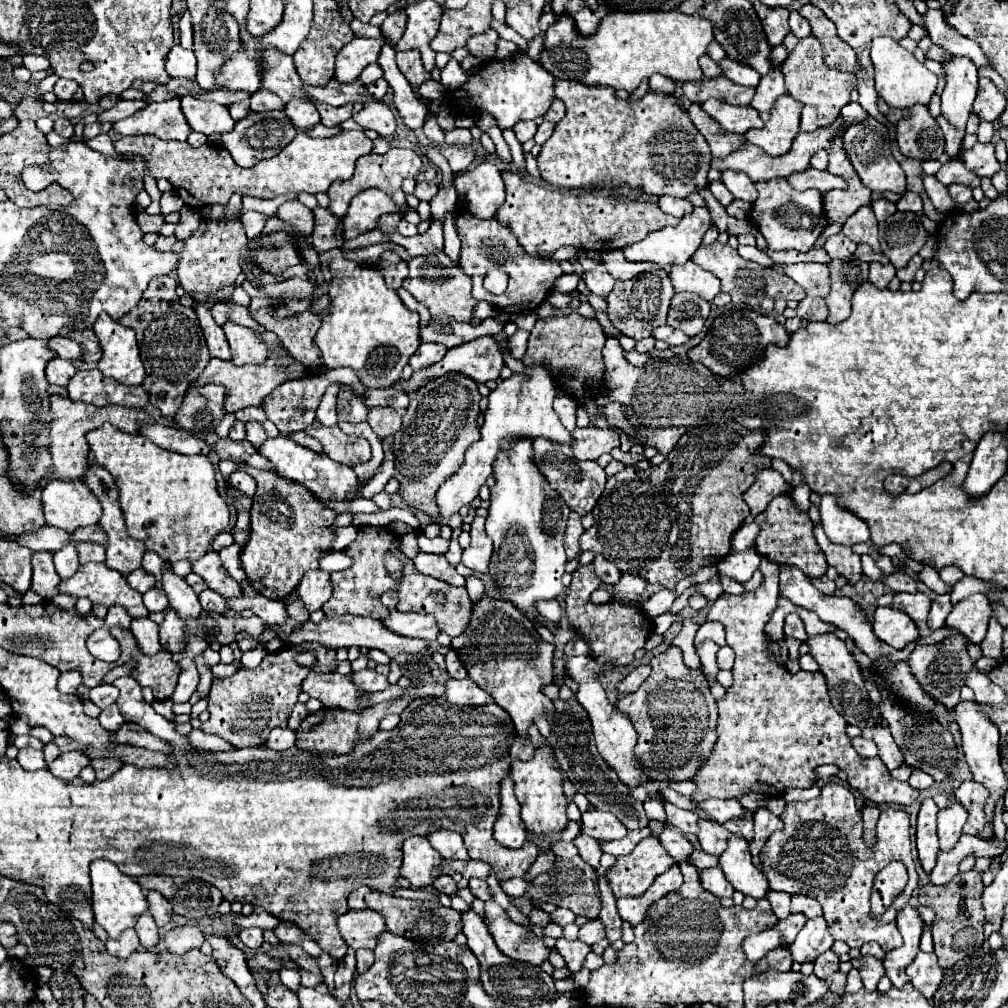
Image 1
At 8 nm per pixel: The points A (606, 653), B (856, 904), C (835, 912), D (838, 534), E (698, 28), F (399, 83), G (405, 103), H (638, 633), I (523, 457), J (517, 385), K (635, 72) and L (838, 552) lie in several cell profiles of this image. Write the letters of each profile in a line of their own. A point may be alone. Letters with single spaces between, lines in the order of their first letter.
A H
B C
D
E K
F G
I
J
L

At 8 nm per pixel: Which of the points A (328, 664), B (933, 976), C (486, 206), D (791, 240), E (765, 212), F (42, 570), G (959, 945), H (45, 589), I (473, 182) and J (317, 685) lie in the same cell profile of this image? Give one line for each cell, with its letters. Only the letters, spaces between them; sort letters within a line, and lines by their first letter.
A
B
C I
D E
F H
G
J

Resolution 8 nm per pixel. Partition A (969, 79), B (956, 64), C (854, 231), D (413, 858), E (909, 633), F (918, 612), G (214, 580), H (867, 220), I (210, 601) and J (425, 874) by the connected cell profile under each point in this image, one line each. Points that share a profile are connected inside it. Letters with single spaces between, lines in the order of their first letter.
A B
C H
D J
E
F
G
I

